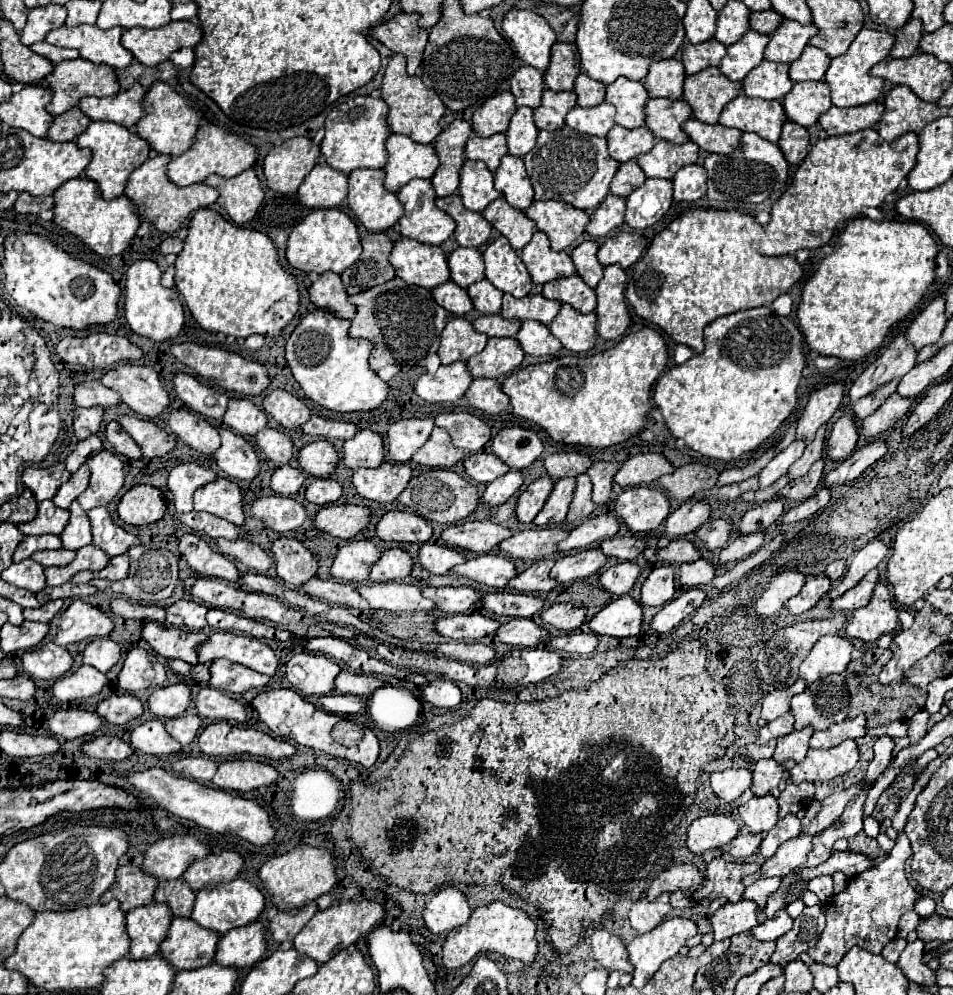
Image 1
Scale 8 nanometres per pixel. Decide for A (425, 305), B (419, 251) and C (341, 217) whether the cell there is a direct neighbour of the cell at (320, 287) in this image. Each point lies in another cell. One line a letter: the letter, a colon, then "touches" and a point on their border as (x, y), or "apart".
A: touches (353, 307)
B: apart
C: touches (331, 271)

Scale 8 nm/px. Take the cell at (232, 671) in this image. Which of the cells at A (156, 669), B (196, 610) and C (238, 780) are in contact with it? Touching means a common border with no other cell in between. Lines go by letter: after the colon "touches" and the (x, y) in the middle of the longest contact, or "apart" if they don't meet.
A: apart
B: apart
C: apart

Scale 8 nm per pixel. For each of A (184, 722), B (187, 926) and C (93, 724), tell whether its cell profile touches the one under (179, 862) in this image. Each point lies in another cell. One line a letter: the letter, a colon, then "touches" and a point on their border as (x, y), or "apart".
A: apart
B: apart
C: apart

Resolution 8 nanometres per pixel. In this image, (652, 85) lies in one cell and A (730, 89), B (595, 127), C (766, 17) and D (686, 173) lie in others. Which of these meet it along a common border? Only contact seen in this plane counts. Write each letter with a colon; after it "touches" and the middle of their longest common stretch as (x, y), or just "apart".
A: touches (682, 86)
B: apart
C: apart
D: apart

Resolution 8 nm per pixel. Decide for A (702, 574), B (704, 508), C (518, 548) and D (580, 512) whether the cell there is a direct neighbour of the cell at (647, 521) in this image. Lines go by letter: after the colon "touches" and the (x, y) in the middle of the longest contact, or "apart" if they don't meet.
A: apart
B: touches (668, 514)
C: apart
D: apart

